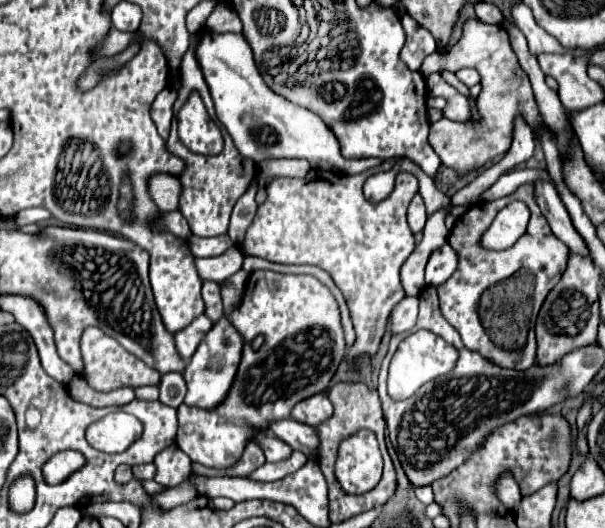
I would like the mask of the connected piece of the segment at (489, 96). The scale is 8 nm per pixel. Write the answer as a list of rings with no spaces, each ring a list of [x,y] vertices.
[[[476,18],[466,20],[462,26],[462,38],[450,48],[450,52],[440,56],[436,51],[427,56],[420,72],[423,76],[428,76],[432,72],[440,72],[440,70],[456,72],[460,68],[474,68],[480,74],[482,92],[476,98],[476,110],[480,114],[480,120],[454,122],[454,120],[442,118],[430,126],[432,148],[438,152],[442,164],[450,166],[458,176],[468,176],[470,172],[476,172],[484,164],[492,162],[496,156],[504,156],[510,150],[516,116],[526,120],[526,124],[532,128],[532,134],[538,142],[540,142],[542,130],[552,132],[538,110],[538,104],[530,86],[530,78],[520,68],[516,54],[510,46],[508,34],[500,26],[486,24]]]

